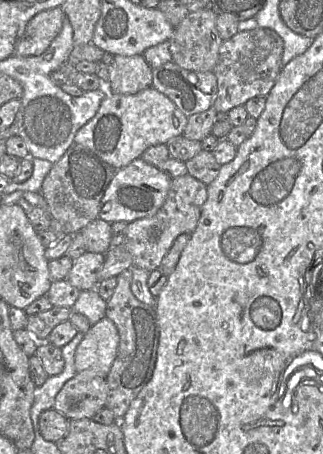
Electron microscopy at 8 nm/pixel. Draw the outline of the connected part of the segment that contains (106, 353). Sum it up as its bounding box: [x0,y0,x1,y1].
[75,318,119,377]

